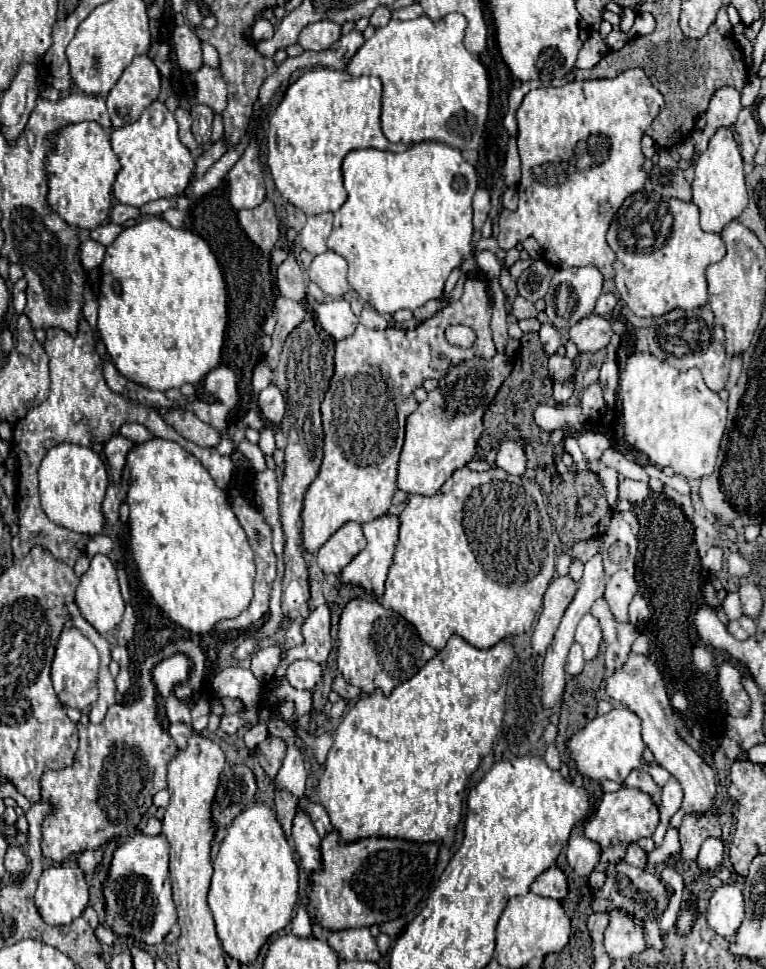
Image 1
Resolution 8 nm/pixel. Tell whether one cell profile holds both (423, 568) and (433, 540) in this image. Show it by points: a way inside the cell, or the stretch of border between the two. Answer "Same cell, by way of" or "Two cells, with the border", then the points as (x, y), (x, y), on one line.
Same cell, by way of (427, 553)

